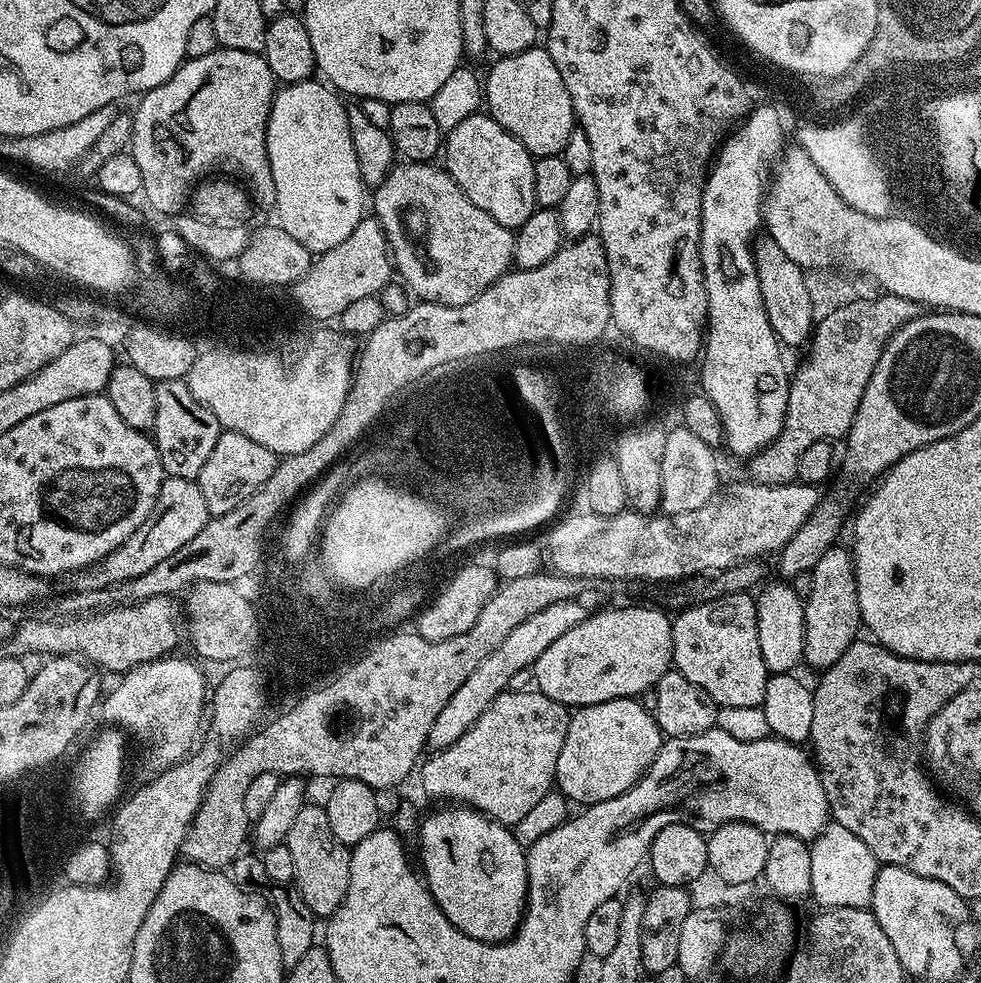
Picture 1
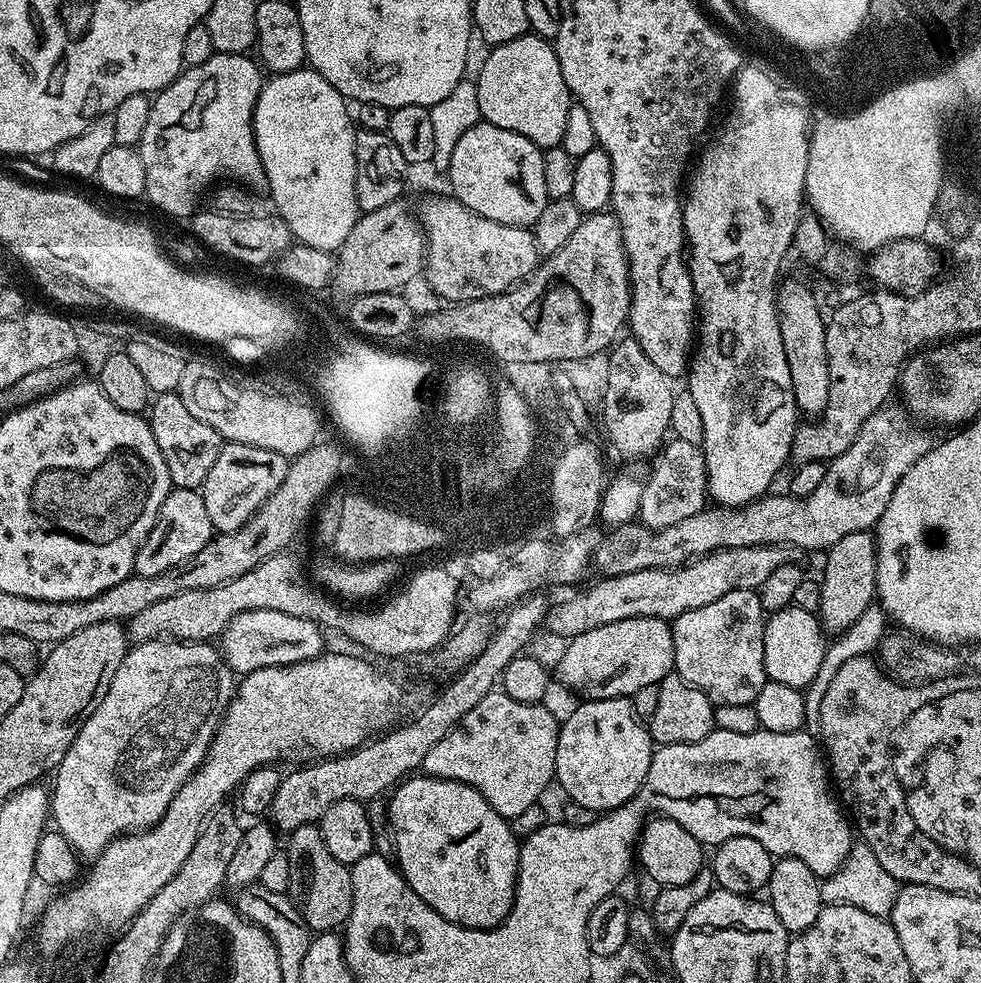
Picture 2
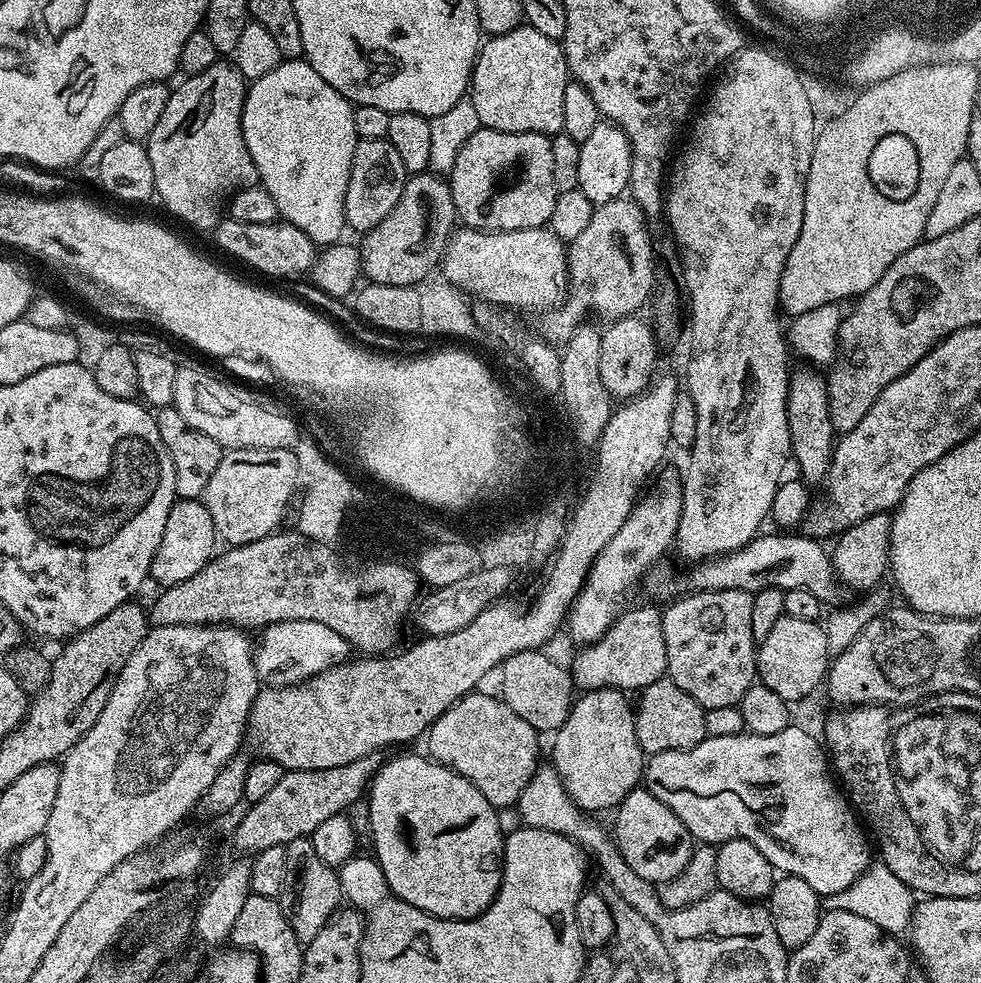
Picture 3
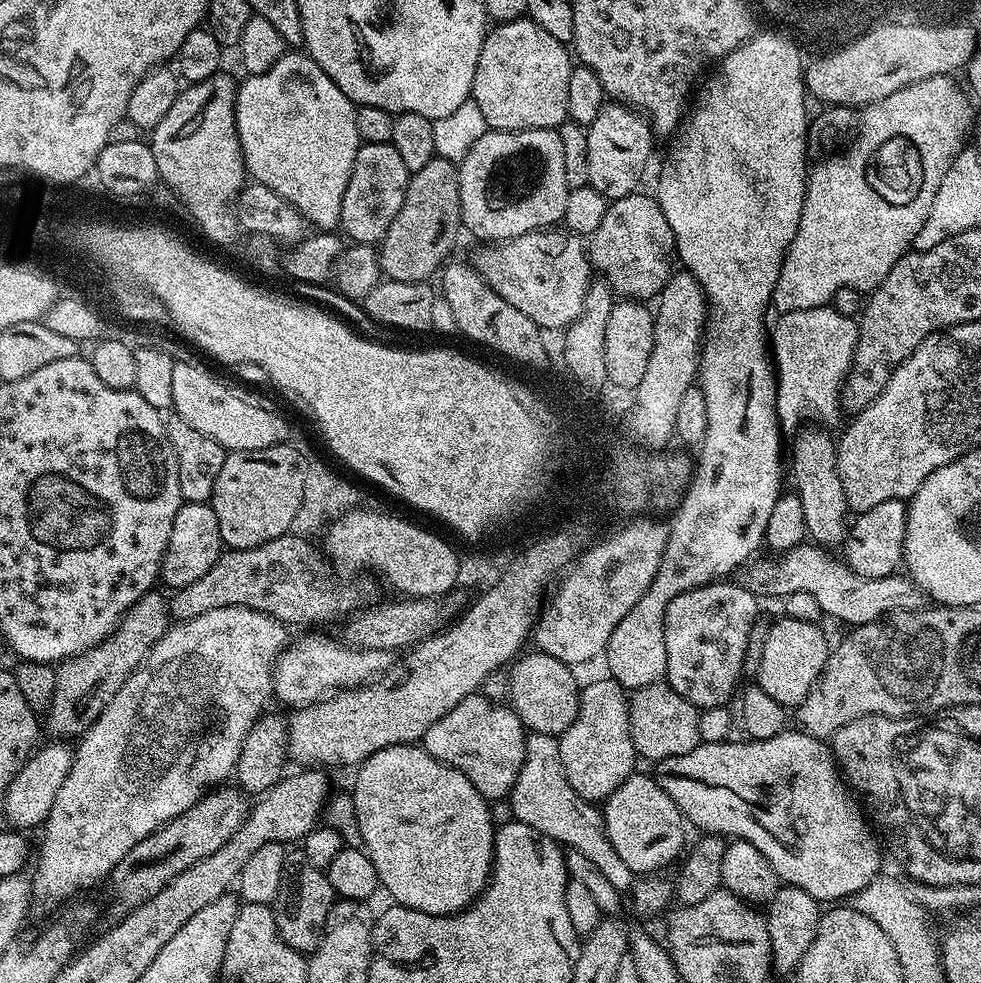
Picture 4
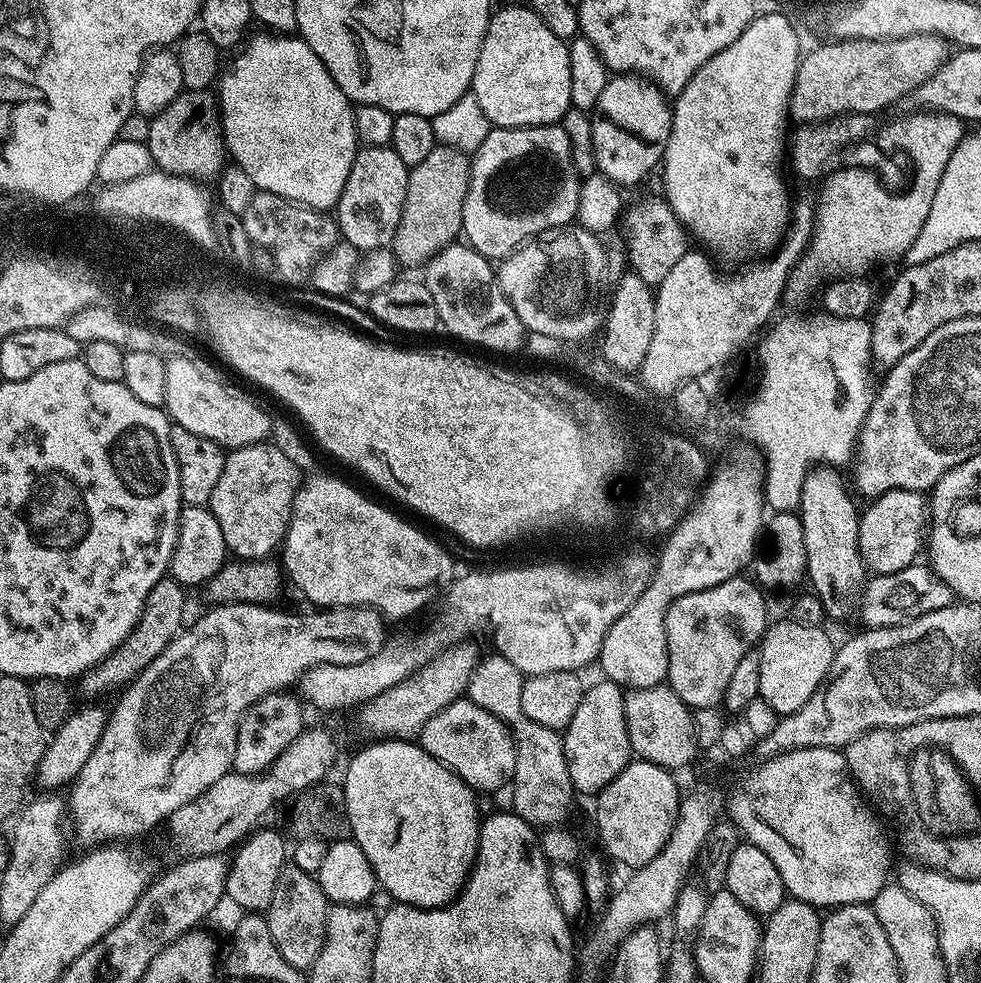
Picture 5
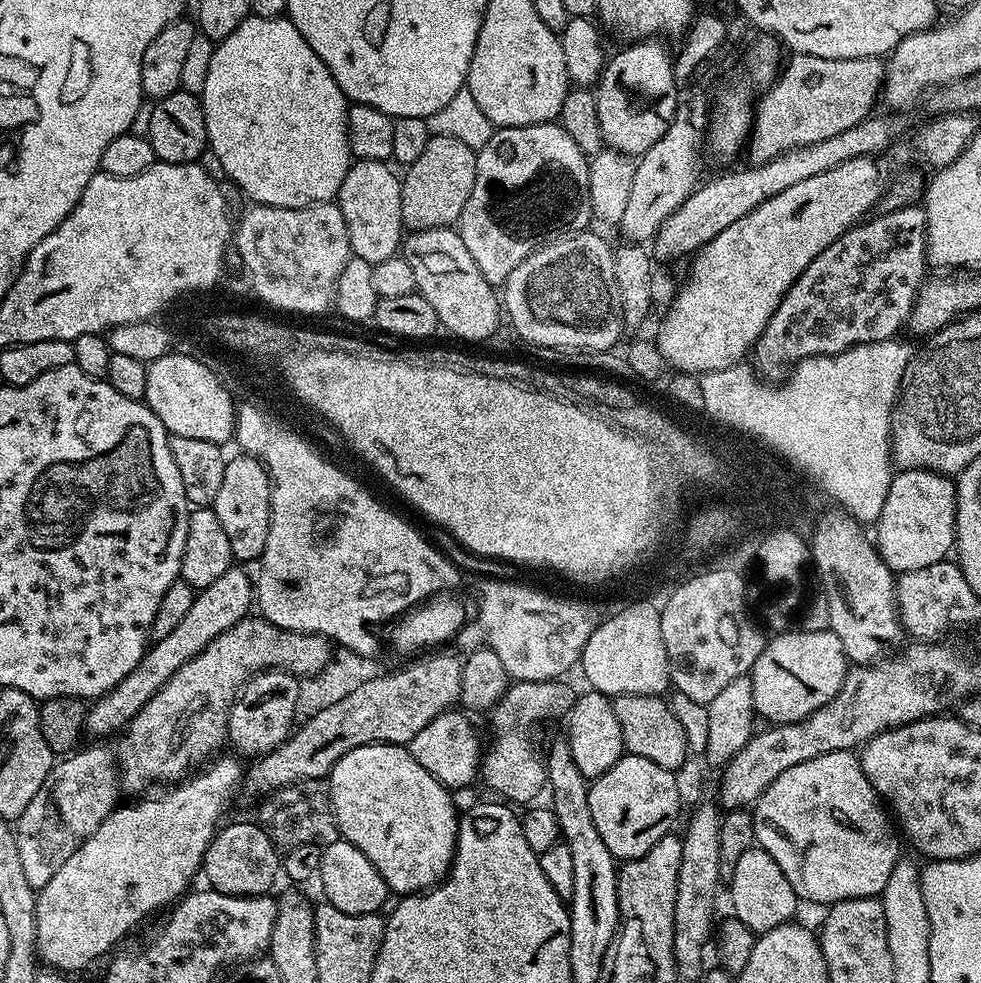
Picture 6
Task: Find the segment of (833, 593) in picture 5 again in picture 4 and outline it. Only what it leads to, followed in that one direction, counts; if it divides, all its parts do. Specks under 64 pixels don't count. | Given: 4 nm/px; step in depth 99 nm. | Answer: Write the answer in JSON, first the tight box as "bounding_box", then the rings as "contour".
{"bounding_box":[792,426,850,546],"contour":[[[808,426],[799,433],[792,450],[792,480],[796,483],[794,495],[802,502],[802,514],[806,514],[808,536],[820,546],[840,546],[850,527],[850,509],[836,469],[837,441],[828,432],[820,426]]]}

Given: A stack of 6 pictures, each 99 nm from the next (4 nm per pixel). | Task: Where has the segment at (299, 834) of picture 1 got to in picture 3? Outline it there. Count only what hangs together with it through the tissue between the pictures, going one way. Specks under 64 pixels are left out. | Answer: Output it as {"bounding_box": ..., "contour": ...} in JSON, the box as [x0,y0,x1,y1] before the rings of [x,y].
{"bounding_box":[286,836,342,942],"contour":[[[307,836],[298,838],[286,845],[286,888],[292,891],[292,905],[287,905],[288,921],[296,937],[307,942],[326,926],[330,914],[334,914],[342,904],[340,877],[337,869],[332,868],[314,850]]]}

